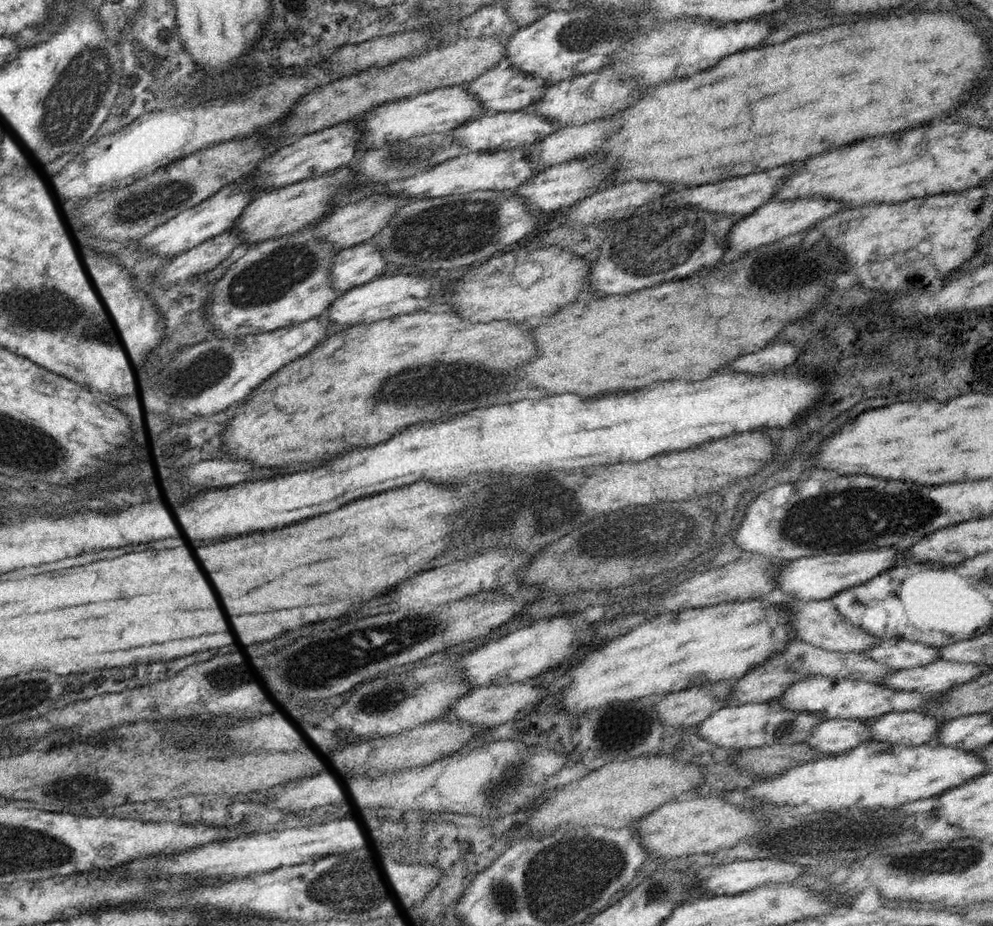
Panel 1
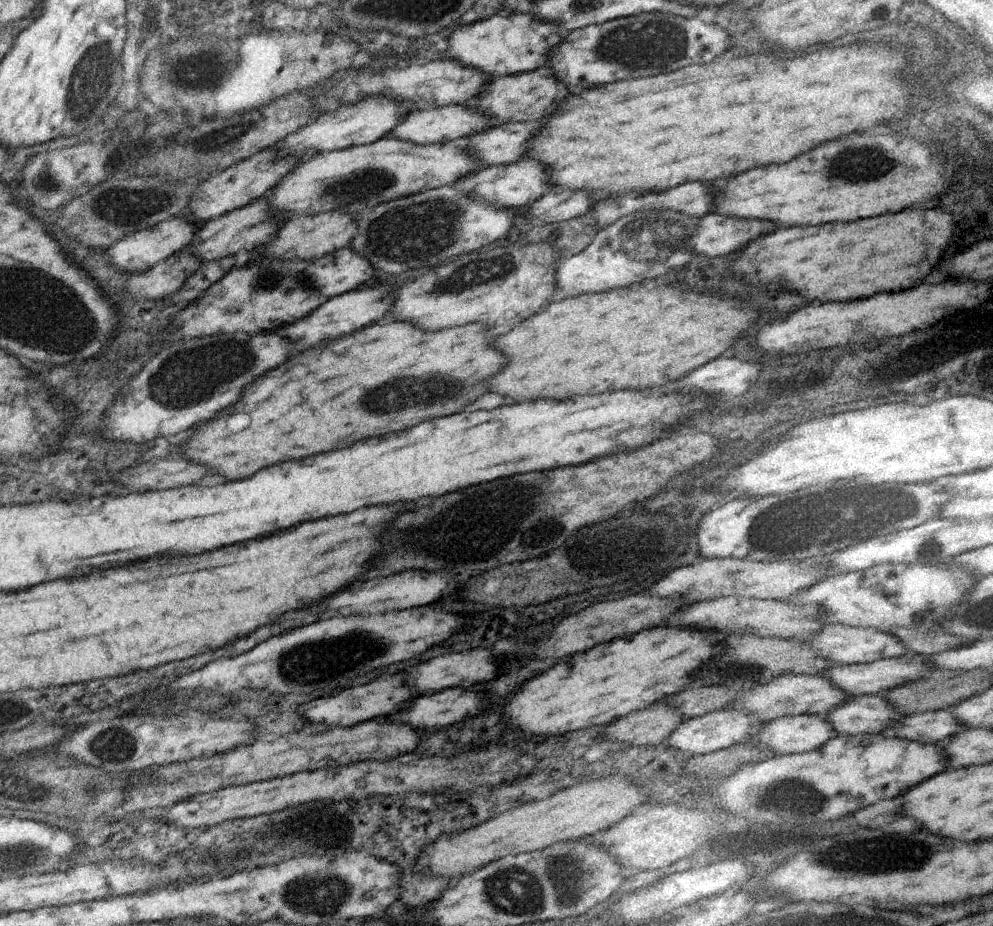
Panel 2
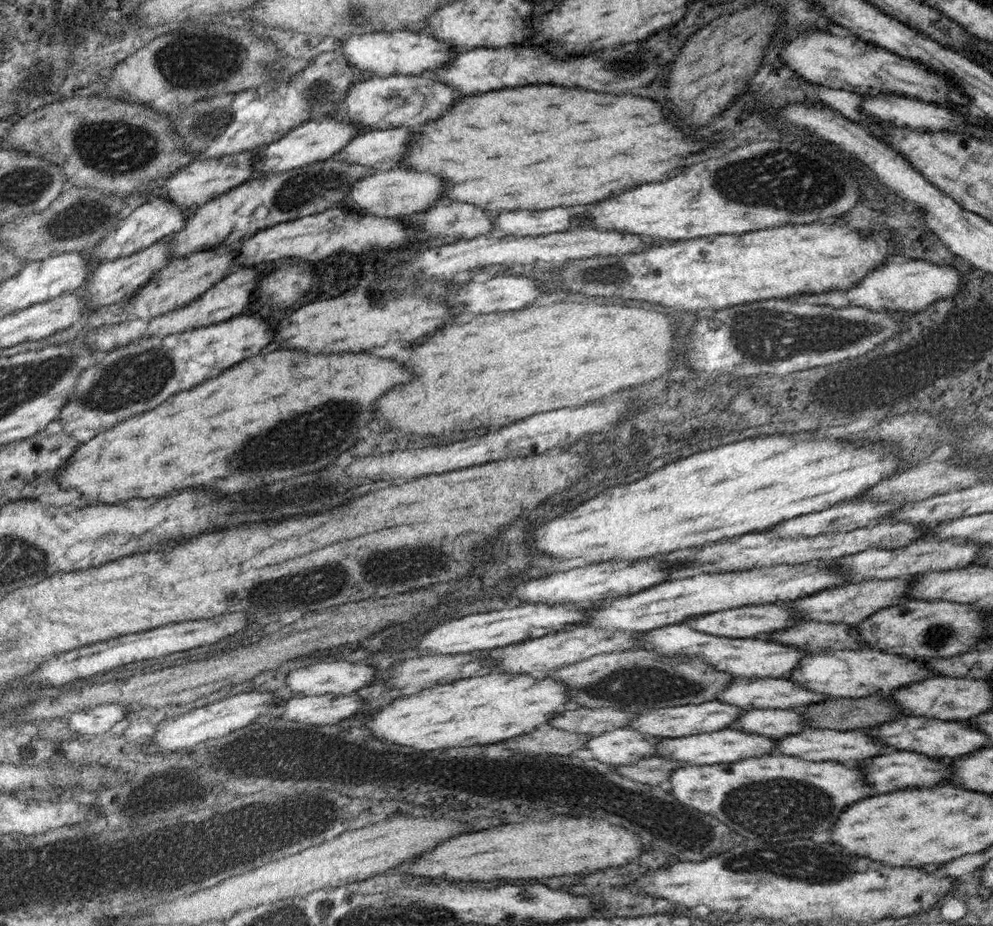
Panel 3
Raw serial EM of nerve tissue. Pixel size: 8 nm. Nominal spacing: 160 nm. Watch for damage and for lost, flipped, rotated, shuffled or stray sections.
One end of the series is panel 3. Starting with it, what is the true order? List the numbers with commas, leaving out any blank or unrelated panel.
3, 2, 1

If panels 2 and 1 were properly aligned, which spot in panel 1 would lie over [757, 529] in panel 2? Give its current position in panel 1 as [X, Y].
[765, 528]

